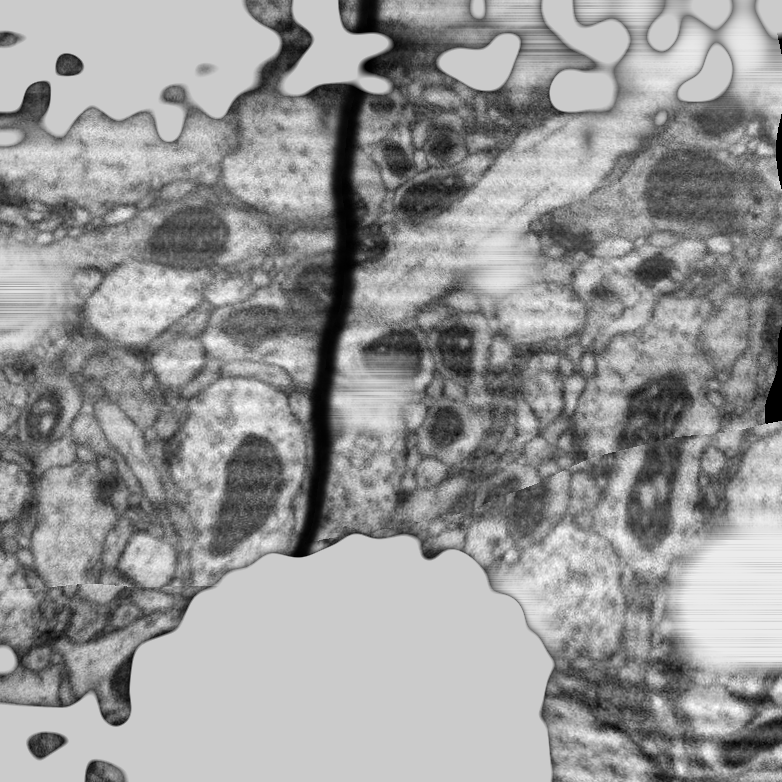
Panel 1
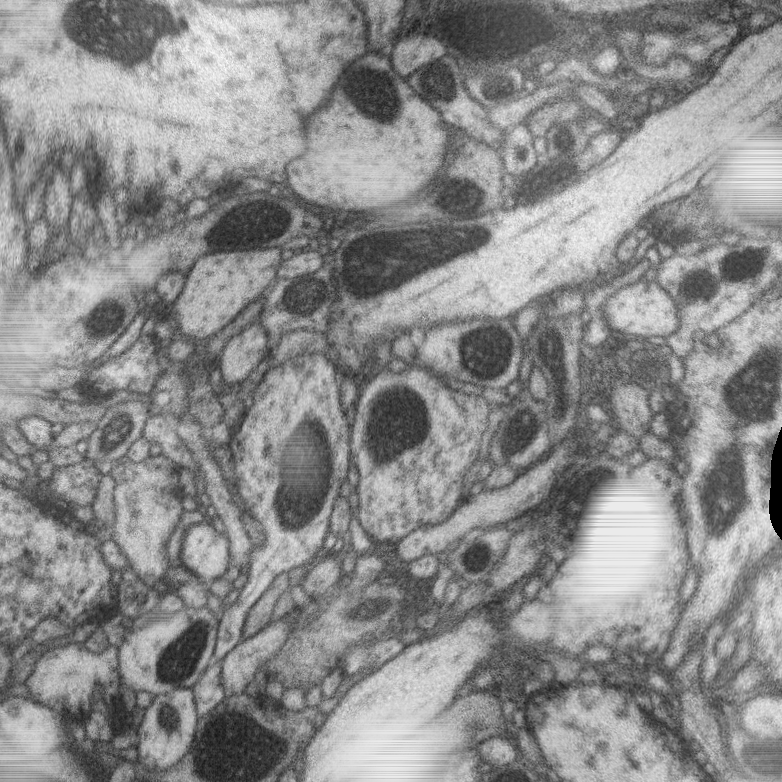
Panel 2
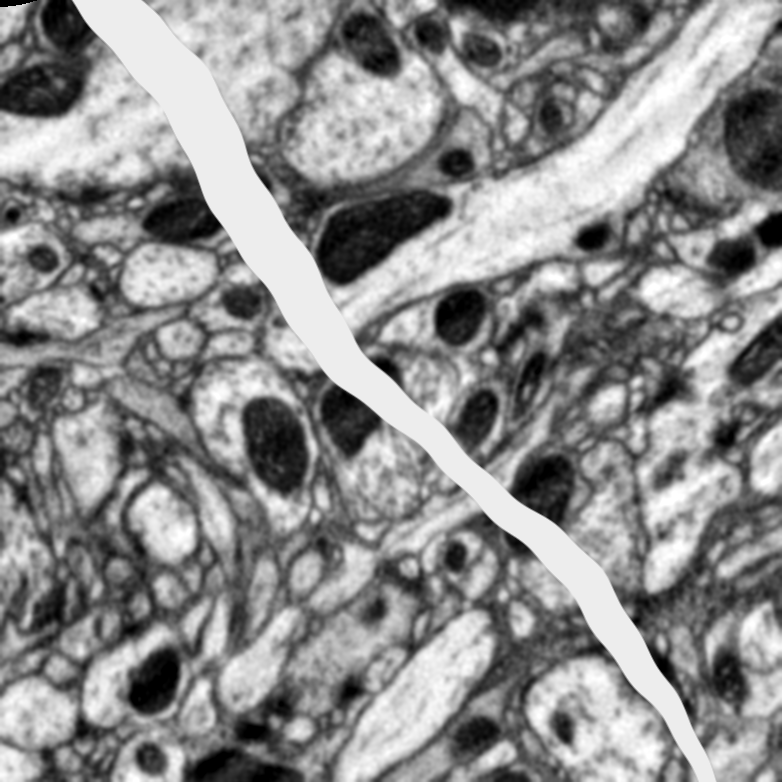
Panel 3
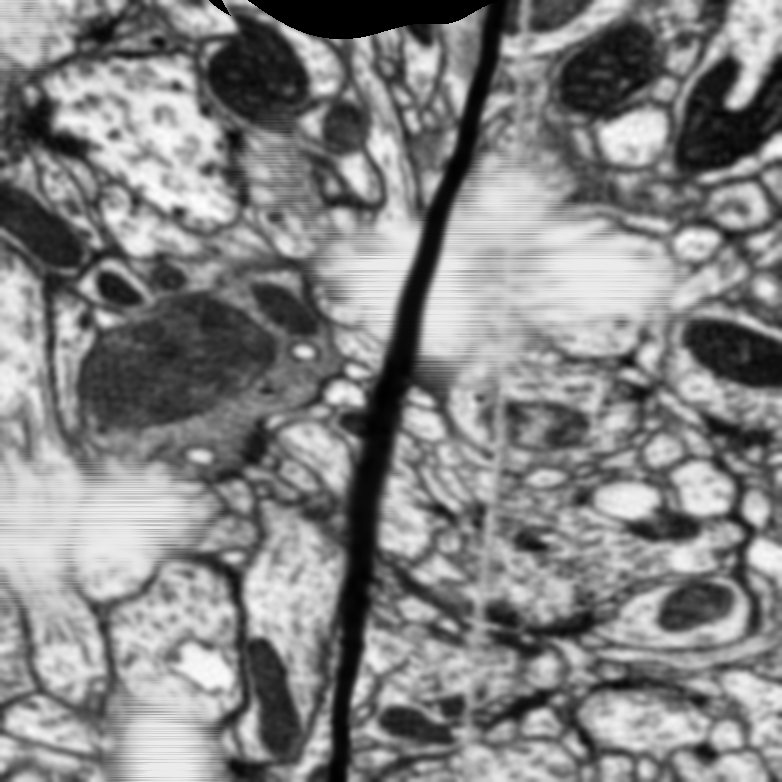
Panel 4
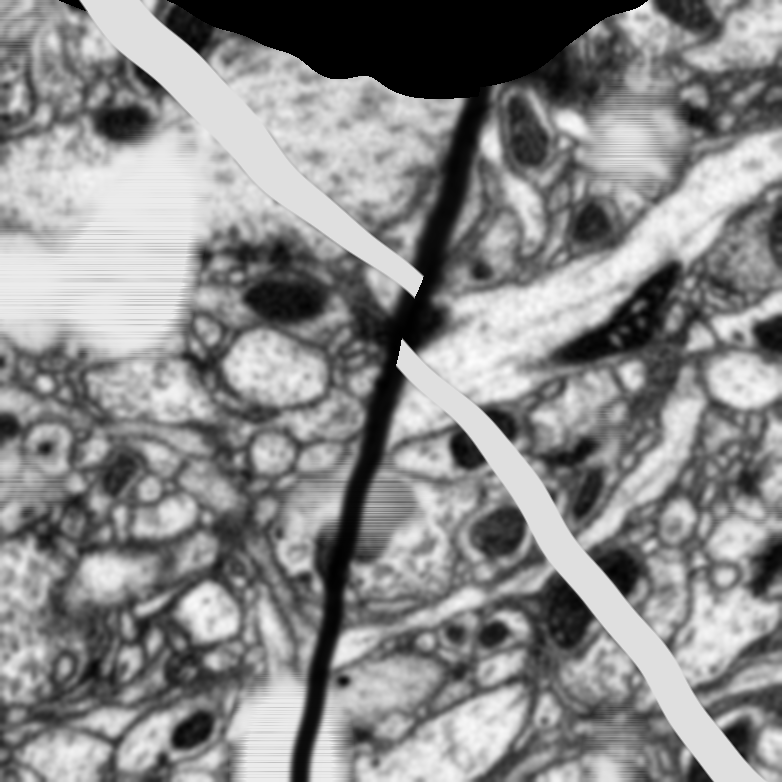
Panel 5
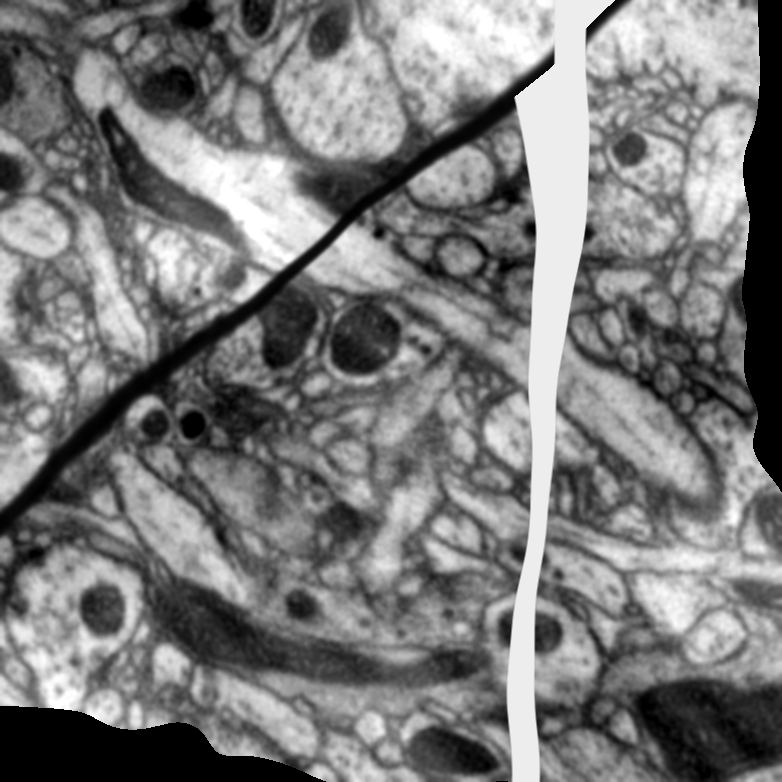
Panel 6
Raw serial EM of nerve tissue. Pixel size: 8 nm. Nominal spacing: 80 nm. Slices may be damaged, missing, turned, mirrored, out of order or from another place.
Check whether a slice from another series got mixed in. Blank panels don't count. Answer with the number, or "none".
4

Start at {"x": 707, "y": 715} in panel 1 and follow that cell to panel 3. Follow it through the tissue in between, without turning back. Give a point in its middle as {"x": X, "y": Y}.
{"x": 761, "y": 639}

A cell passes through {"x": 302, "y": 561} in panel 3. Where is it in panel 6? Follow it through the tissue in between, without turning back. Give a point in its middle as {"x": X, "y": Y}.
{"x": 350, "y": 455}

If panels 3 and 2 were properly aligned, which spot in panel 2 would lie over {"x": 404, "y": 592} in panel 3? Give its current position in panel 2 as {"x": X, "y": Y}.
{"x": 414, "y": 590}

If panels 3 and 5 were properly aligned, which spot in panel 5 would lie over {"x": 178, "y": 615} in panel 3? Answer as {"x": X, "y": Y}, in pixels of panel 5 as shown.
{"x": 221, "y": 675}

